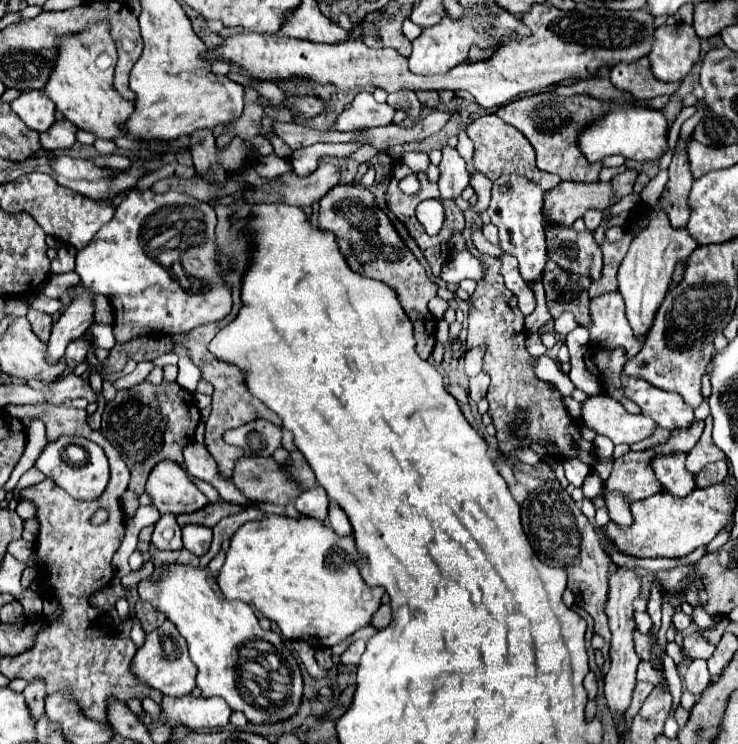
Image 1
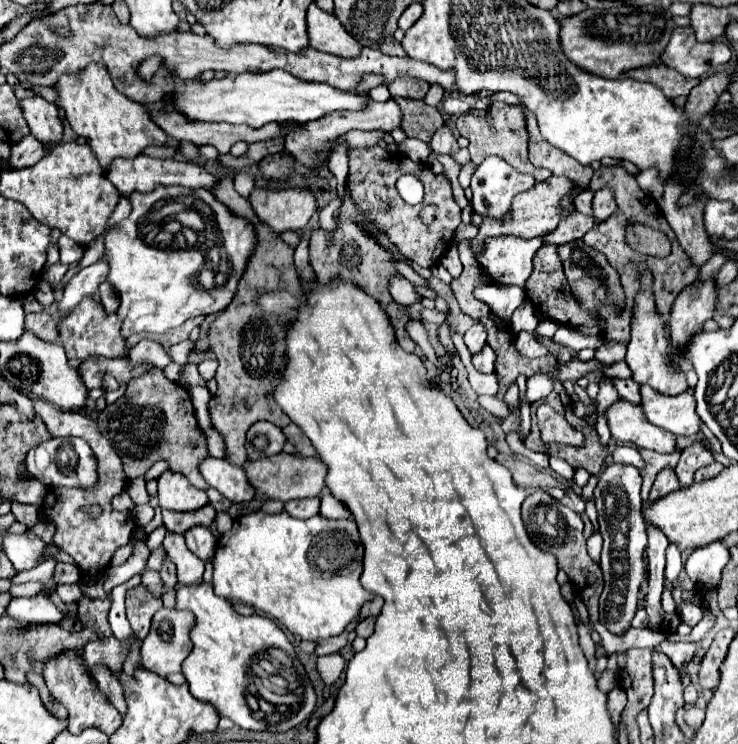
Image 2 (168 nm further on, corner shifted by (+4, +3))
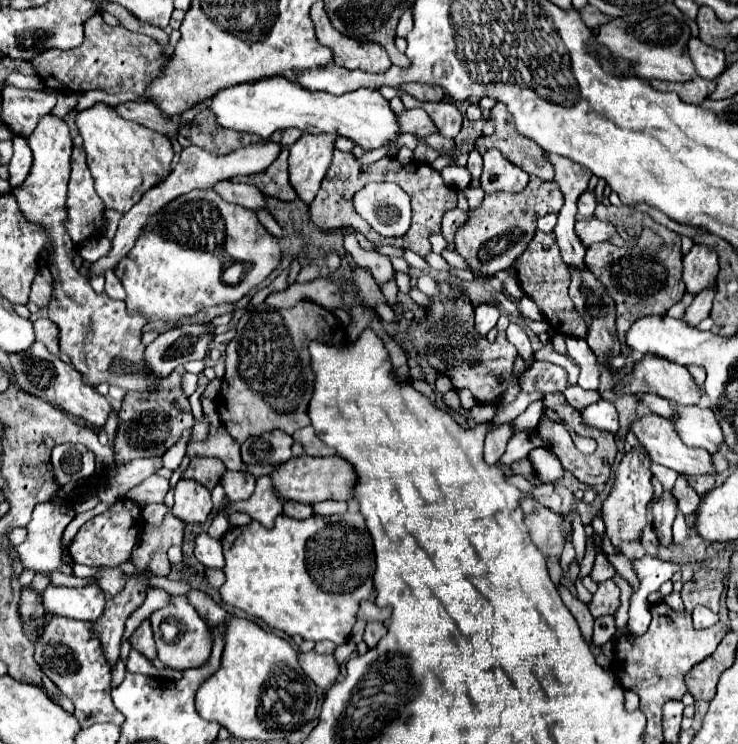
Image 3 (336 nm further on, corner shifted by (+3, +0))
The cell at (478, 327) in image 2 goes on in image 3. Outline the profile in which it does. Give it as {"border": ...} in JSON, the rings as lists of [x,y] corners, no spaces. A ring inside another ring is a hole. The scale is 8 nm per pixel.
{"border":[[[479,305],[479,307],[475,309],[475,331],[477,331],[481,337],[485,337],[485,335],[495,327],[499,315],[501,315],[501,313],[499,313],[495,307]]]}

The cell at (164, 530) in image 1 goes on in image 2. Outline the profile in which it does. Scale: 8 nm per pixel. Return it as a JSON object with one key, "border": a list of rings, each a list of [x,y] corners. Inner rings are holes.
{"border":[[[168,532],[164,538],[164,548],[168,552],[168,558],[178,568],[178,582],[180,584],[194,584],[194,582],[202,580],[204,562],[188,550],[182,534]]]}

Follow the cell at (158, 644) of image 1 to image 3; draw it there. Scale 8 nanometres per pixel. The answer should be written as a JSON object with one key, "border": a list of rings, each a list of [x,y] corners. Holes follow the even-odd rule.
{"border":[[[171,597],[171,603],[159,611],[155,611],[151,617],[151,627],[153,627],[153,633],[155,633],[155,645],[157,645],[157,659],[165,665],[165,667],[171,667],[171,669],[179,669],[179,671],[185,671],[189,667],[201,667],[209,655],[211,655],[211,633],[209,633],[209,627],[205,625],[205,621],[199,617],[199,613],[195,611],[193,605],[187,603],[185,597]],[[163,623],[167,623],[169,627],[175,629],[175,637],[173,639],[167,639],[163,637]]]}

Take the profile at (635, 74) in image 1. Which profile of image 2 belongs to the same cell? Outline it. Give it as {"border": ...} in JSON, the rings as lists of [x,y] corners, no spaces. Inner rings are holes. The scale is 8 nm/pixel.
{"border":[[[662,62],[652,64],[648,68],[638,68],[632,72],[626,72],[624,76],[632,78],[632,80],[640,80],[640,82],[650,82],[654,86],[658,86],[668,98],[676,98],[676,96],[688,96],[690,90],[700,84],[698,78],[688,78],[678,74],[676,70],[664,66]]]}

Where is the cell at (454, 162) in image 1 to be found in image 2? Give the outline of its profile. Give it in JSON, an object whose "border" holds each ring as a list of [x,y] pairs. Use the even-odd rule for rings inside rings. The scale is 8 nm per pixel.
{"border":[[[444,124],[444,126],[440,126],[440,128],[436,130],[436,134],[432,136],[430,148],[432,148],[432,152],[436,152],[436,154],[452,154],[452,152],[458,152],[458,150],[460,150],[448,124]]]}

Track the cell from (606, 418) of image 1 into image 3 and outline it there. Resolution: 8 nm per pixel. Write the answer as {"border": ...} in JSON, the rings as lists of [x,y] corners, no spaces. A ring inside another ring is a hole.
{"border":[[[645,415],[645,417],[639,417],[631,423],[631,431],[635,433],[635,437],[639,439],[639,443],[647,449],[649,457],[663,465],[663,467],[669,467],[677,473],[685,473],[685,475],[701,475],[701,473],[713,473],[713,467],[711,467],[711,457],[709,457],[709,451],[705,449],[697,449],[697,447],[689,447],[685,445],[679,435],[673,431],[673,423],[669,419],[661,419],[659,415]]]}

